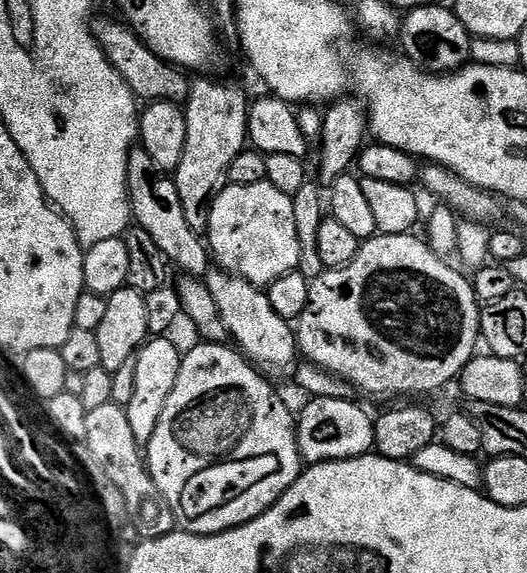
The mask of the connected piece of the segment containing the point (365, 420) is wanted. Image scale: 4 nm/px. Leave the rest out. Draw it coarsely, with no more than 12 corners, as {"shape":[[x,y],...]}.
{"shape":[[307,399],[296,416],[303,461],[374,448],[374,420],[353,399]]}

